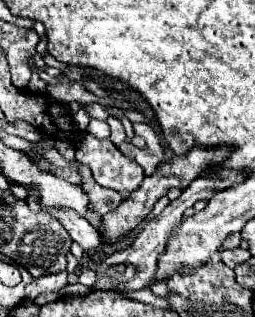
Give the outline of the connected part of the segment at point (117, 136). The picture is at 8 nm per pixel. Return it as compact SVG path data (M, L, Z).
M109 118L109 120L107 120L107 124L109 124L109 128L111 128L111 142L113 142L113 144L123 142L123 140L125 140L123 124L121 124L119 120L115 120L115 118Z

